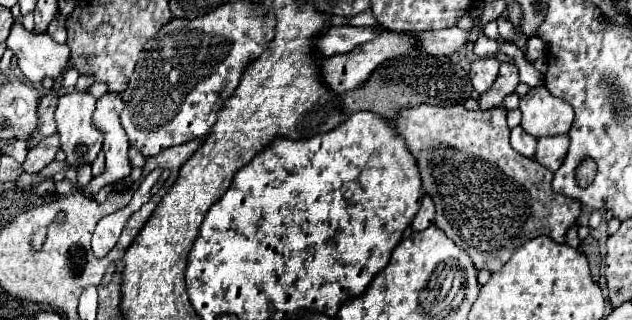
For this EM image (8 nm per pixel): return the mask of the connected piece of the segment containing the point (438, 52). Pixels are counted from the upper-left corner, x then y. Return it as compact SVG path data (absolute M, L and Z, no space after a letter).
M456 26L418 34L420 50L424 50L432 56L450 56L450 54L458 52L466 42L468 42L468 32L460 30Z

